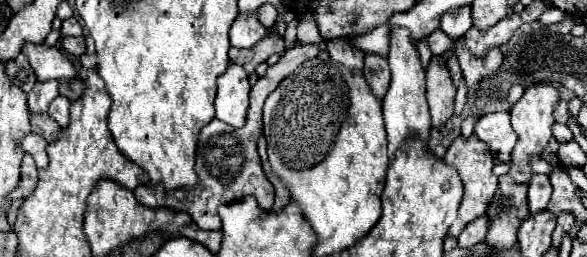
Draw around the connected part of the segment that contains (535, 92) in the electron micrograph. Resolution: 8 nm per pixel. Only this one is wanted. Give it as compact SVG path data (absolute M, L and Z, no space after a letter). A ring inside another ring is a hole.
M538 83L538 85L530 85L524 89L524 95L522 99L514 105L514 109L510 111L512 115L512 127L518 135L518 143L512 151L512 169L510 169L510 175L514 177L514 181L518 183L528 183L530 177L532 177L532 171L530 171L530 157L532 155L542 155L542 149L546 149L548 145L548 139L552 137L550 129L554 125L554 107L558 105L560 97L558 97L558 89L550 83Z

